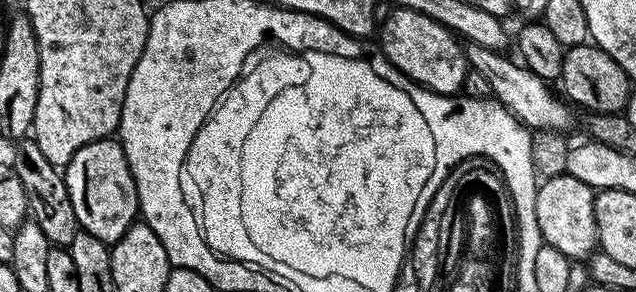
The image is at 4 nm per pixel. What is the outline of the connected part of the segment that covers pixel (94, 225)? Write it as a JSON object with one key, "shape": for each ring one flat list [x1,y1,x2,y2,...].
{"shape":[[106,137,78,148,78,152,68,161,63,176,66,188,70,192,70,200,74,204,74,216,80,221,80,230,83,233,98,236,98,240,111,244,117,242,130,229,133,222,137,221,140,205,134,176,130,172,130,164,119,141]]}

